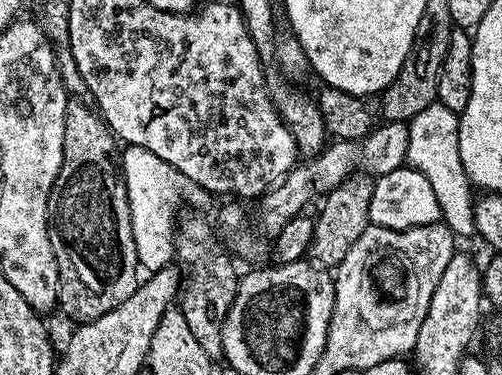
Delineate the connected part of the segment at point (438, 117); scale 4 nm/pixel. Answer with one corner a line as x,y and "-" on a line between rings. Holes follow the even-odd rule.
435,106
428,110
420,110
420,114
413,116
408,121
408,154
406,164
426,173
432,179
432,194
436,194
436,202
440,202
442,220
455,237
473,237
476,233
474,221
475,195
472,193
472,185
469,180
440,180
438,176
446,176
449,172
462,172
460,162
460,138
458,137
459,113
441,106
-
472,193
472,195
470,194

